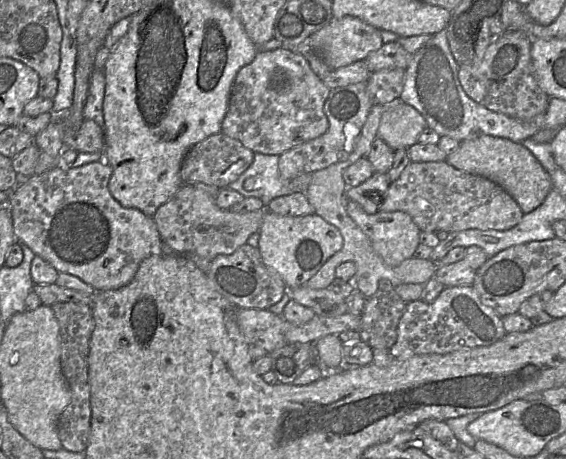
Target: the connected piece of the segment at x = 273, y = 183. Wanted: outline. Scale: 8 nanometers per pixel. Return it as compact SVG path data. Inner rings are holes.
M254 153L254 159L249 168L227 187L234 189L244 197L260 199L264 208L275 198L291 195L293 188L291 188L290 181L280 176L278 161L278 155ZM251 177L255 178L254 188L246 190L244 182Z

